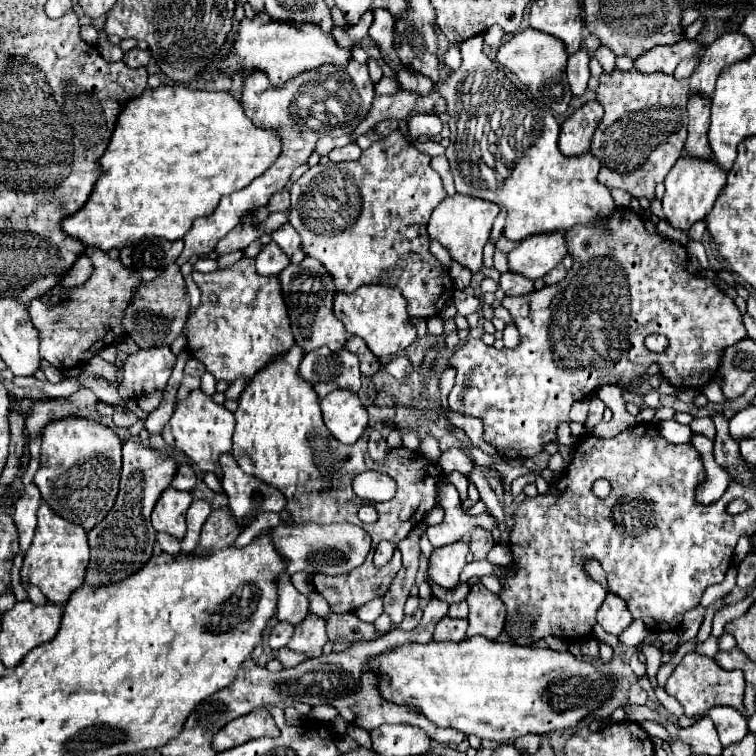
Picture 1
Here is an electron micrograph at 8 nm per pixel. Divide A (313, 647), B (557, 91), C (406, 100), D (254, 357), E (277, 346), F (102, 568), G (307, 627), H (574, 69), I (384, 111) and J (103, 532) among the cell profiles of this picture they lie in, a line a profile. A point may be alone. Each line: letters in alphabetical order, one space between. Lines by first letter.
A G
B
C I
D E
F J
H

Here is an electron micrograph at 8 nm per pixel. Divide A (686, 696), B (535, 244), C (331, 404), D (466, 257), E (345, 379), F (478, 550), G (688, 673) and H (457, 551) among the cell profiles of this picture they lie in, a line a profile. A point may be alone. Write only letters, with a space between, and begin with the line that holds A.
A G
B
C
D
E
F
H

